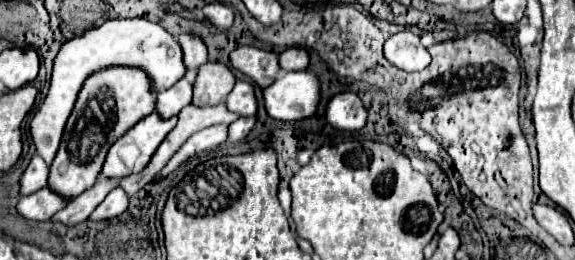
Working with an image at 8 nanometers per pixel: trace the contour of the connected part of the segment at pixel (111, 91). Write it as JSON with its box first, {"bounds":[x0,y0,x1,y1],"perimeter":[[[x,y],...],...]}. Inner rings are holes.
{"bounds":[47,68,155,200],"perimeter":[[[113,68],[101,70],[101,74],[93,74],[93,78],[89,78],[89,82],[85,82],[85,86],[81,88],[77,106],[69,116],[61,146],[53,164],[49,166],[47,186],[55,194],[61,194],[69,200],[89,190],[101,172],[105,154],[111,144],[153,110],[155,94],[149,90],[149,78],[145,78],[141,70]]]}

